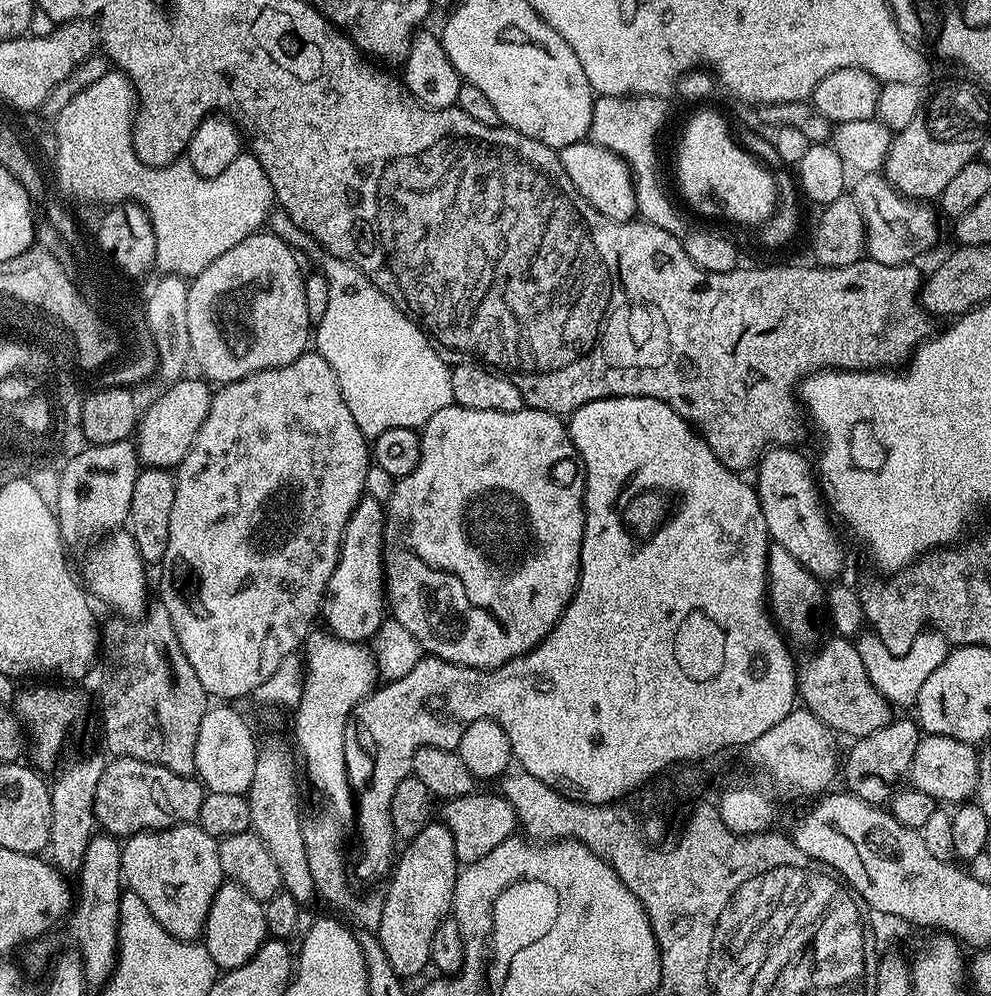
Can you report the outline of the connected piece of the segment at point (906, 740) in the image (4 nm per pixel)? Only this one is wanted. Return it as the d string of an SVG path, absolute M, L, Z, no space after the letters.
M893 719L891 724L874 730L874 734L861 736L848 752L848 757L842 760L842 780L846 783L847 791L877 806L891 801L897 791L896 783L908 775L908 767L914 758L914 750L918 746L922 729L915 719Z

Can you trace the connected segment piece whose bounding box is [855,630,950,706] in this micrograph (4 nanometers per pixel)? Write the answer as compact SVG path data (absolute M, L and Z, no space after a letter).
M868 630L855 641L858 654L862 658L862 666L866 666L866 674L870 674L870 682L888 699L889 704L899 706L899 704L915 705L918 690L922 690L922 682L938 668L948 656L950 642L935 630L925 630L919 632L910 646L910 650L895 656L882 646L882 642L876 637L875 631Z

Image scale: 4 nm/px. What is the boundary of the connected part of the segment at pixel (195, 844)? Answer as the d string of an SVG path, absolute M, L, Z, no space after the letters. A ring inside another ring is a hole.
M196 822L127 837L120 850L120 870L127 891L142 898L146 910L180 940L195 941L203 933L210 902L226 880L218 862L217 837Z

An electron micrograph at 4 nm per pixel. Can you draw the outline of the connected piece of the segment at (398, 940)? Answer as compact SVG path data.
M442 822L428 824L426 830L422 830L422 834L403 845L387 881L388 893L385 894L384 900L382 899L378 915L380 945L382 950L386 950L386 958L390 958L390 966L394 966L400 977L416 976L424 967L429 967L430 938L434 938L434 930L438 930L440 923L453 911L452 896L456 892L457 875L458 861L454 850L454 838Z

